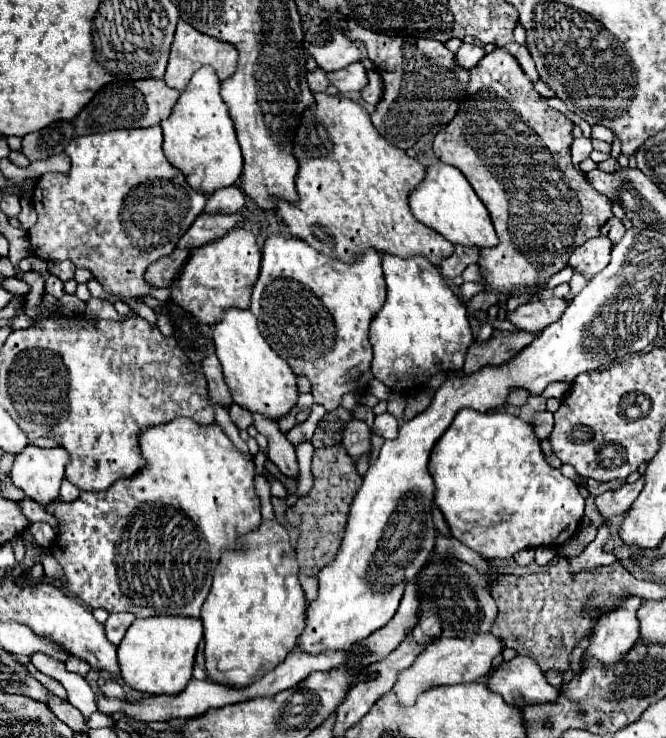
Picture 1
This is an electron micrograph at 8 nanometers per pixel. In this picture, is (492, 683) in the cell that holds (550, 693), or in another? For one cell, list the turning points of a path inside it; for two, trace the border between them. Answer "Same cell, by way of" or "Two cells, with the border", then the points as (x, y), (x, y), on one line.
Same cell, by way of (537, 694)

